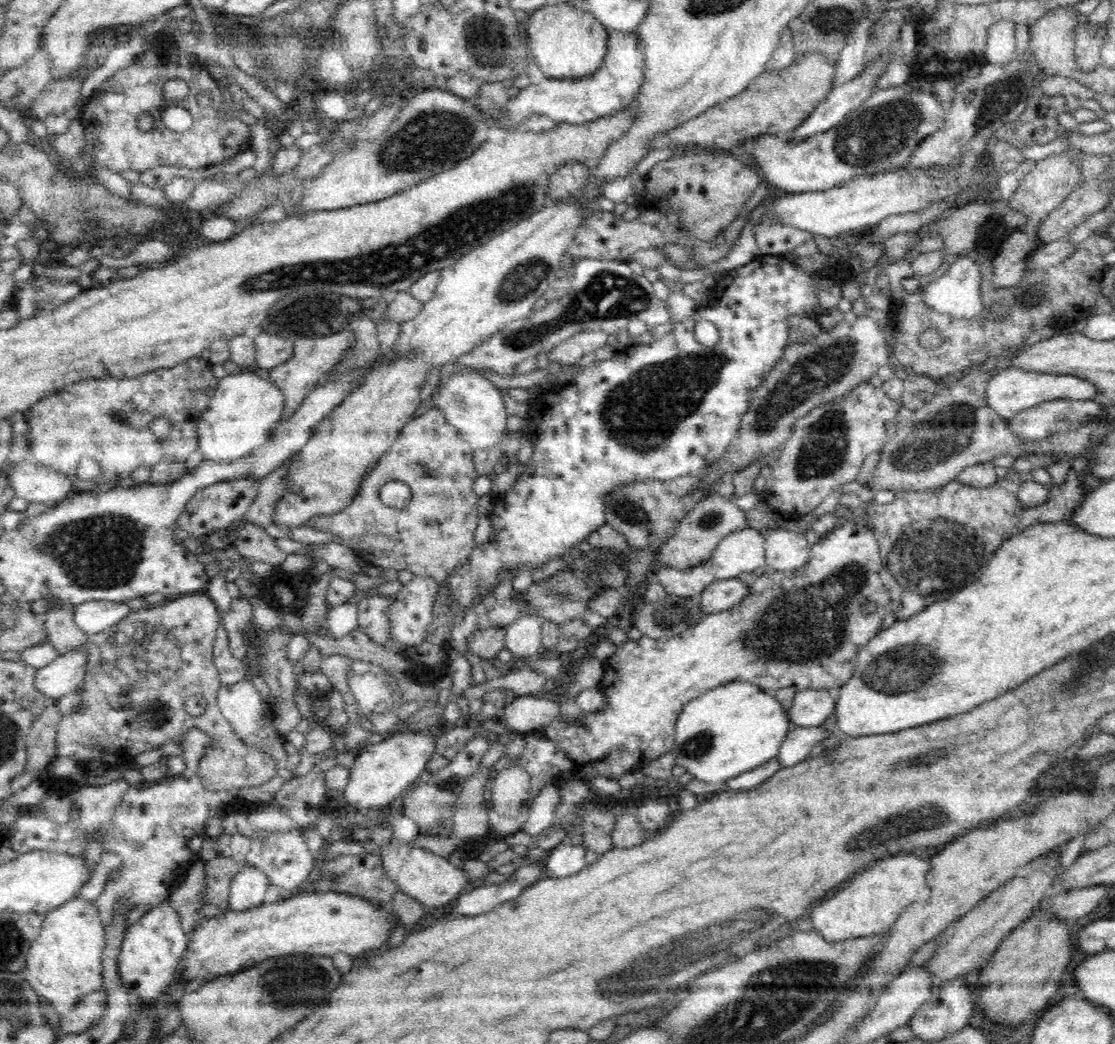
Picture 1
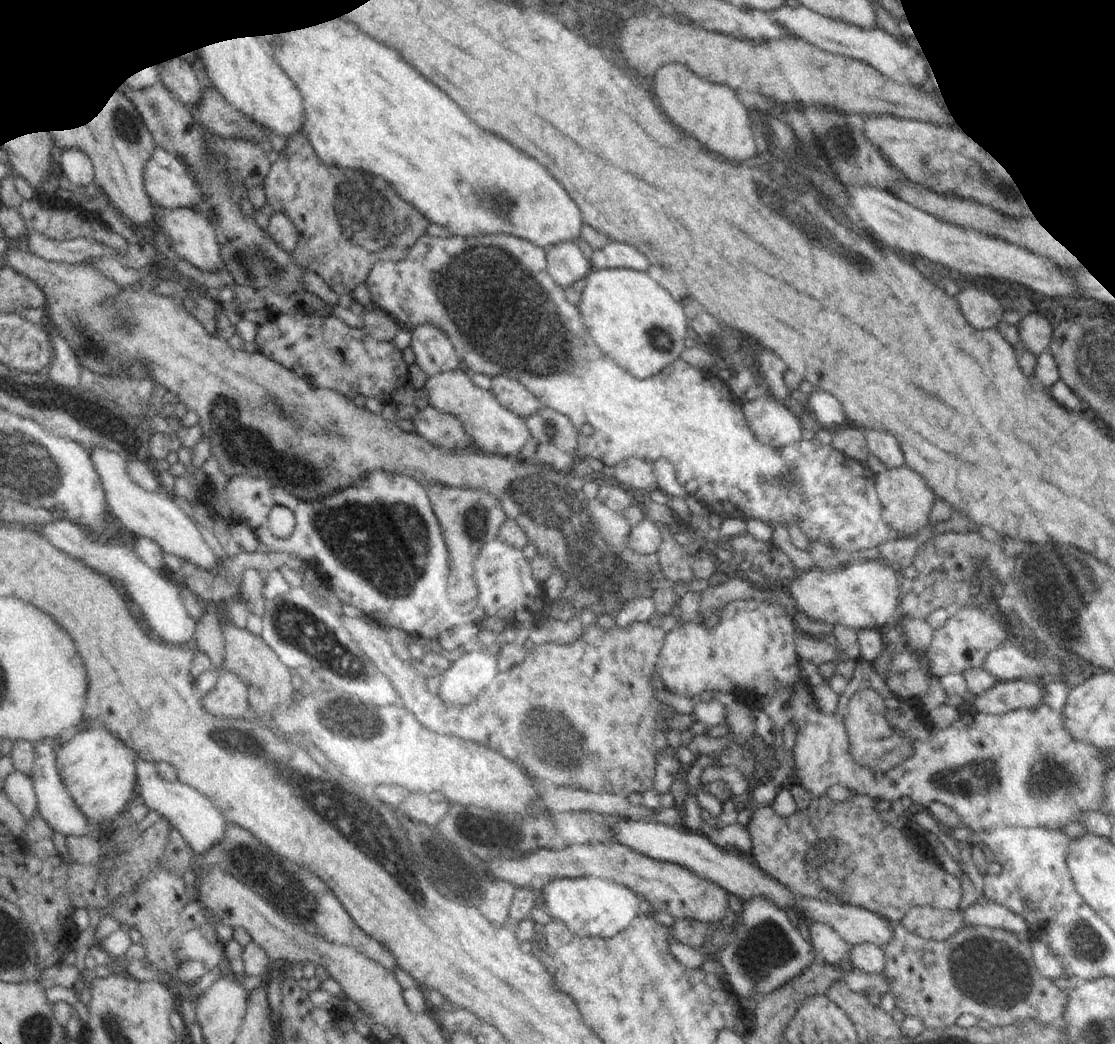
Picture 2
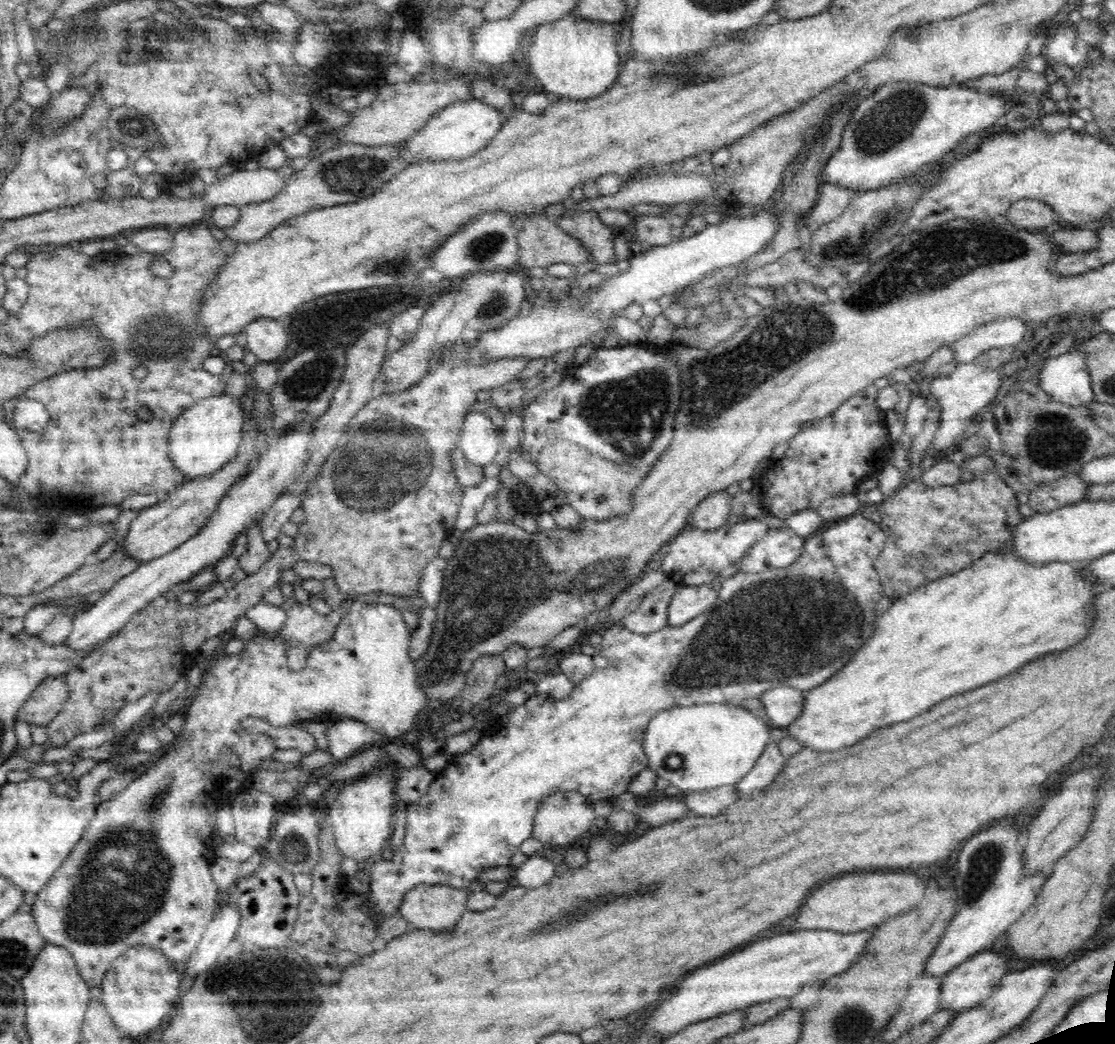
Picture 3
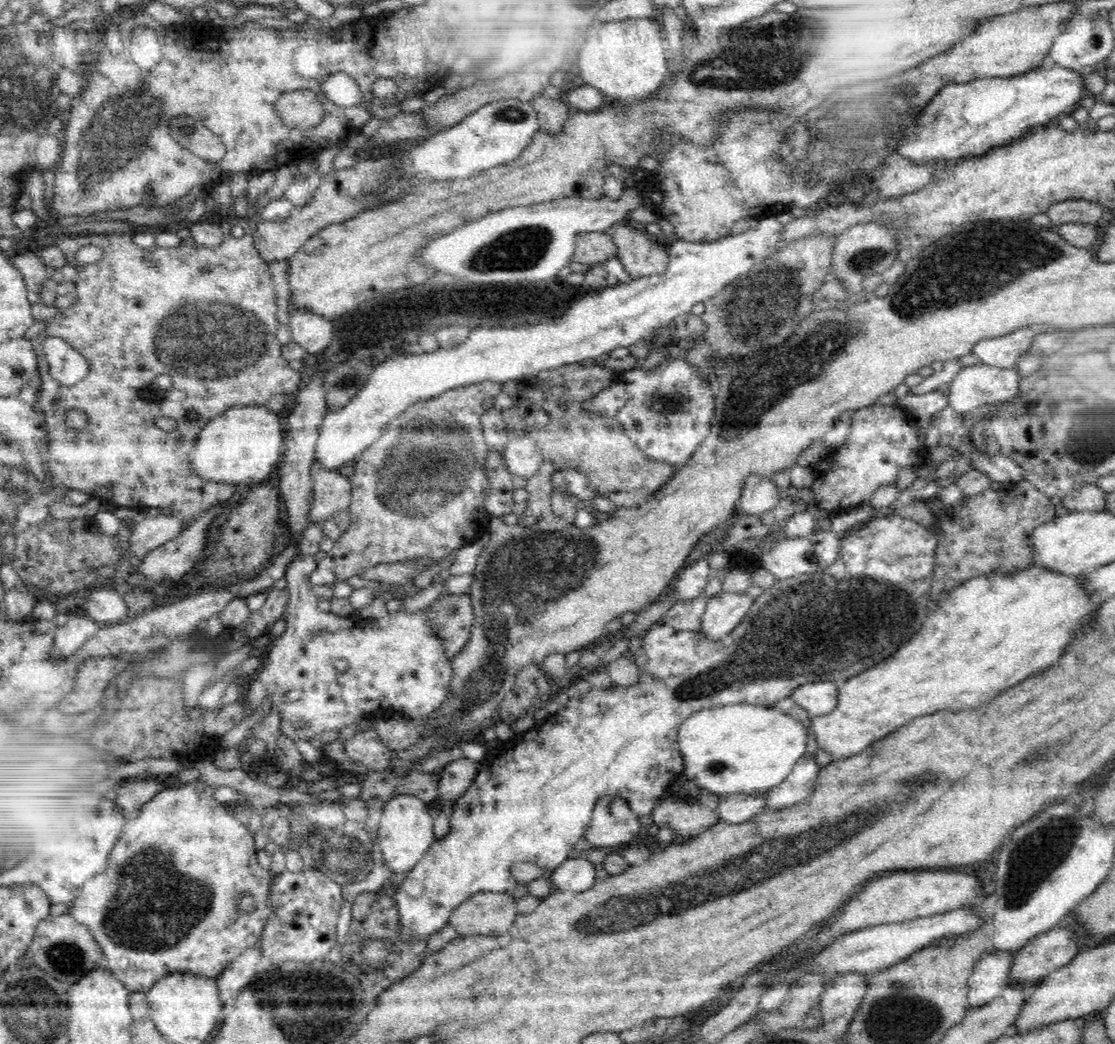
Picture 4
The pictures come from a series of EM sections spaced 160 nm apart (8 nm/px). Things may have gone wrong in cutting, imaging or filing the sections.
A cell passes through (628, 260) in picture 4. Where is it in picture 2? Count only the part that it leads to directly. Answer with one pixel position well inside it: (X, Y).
(229, 698)

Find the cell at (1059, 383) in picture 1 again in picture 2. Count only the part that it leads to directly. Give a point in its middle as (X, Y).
(191, 231)

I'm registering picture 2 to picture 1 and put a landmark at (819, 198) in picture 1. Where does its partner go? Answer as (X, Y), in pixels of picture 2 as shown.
(108, 486)

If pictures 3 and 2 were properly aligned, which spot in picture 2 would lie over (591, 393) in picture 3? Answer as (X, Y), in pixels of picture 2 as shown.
(388, 594)

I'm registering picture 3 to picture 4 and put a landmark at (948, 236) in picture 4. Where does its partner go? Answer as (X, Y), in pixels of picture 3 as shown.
(902, 239)

